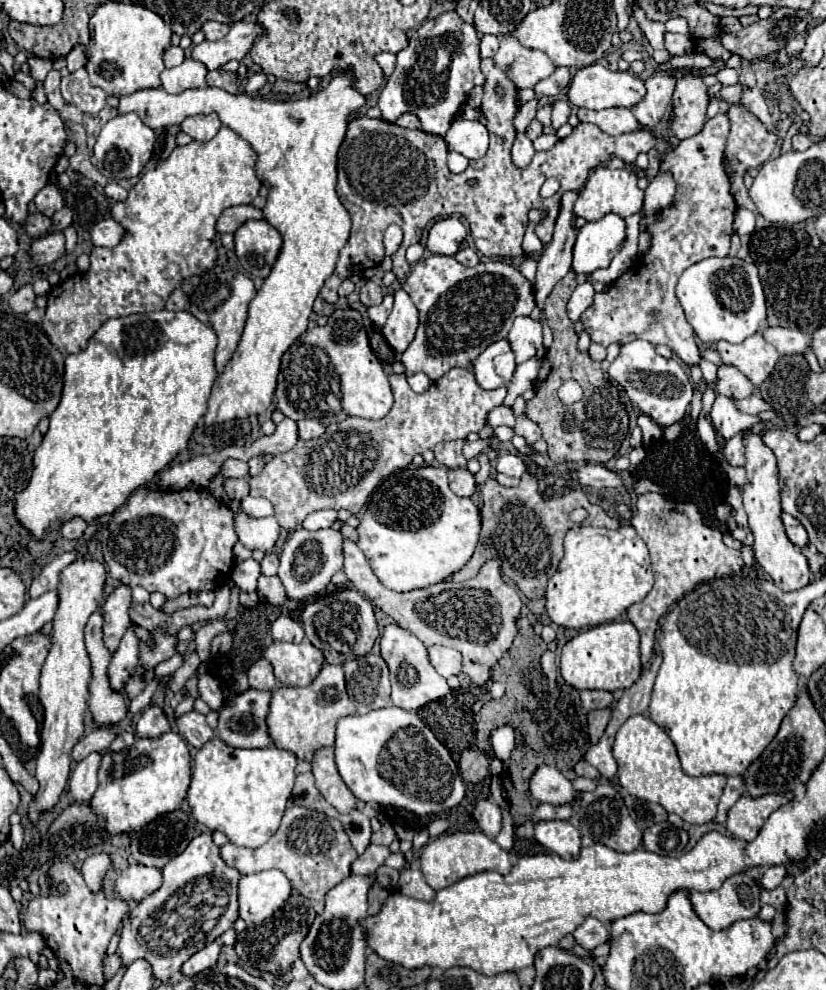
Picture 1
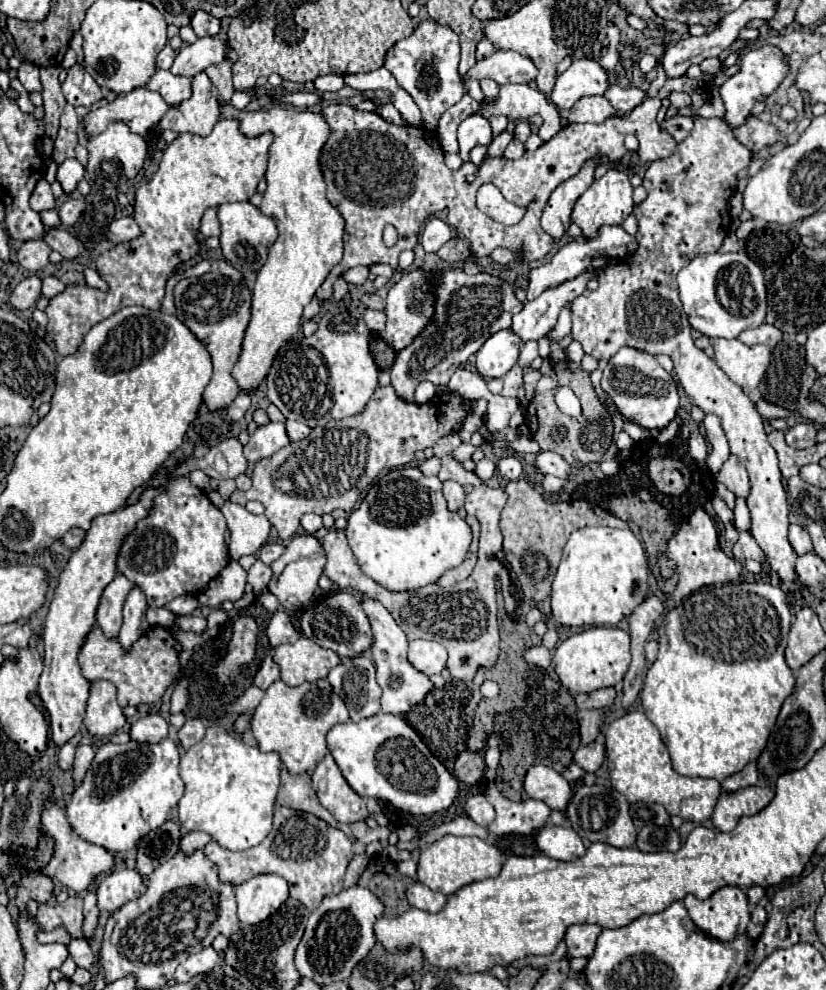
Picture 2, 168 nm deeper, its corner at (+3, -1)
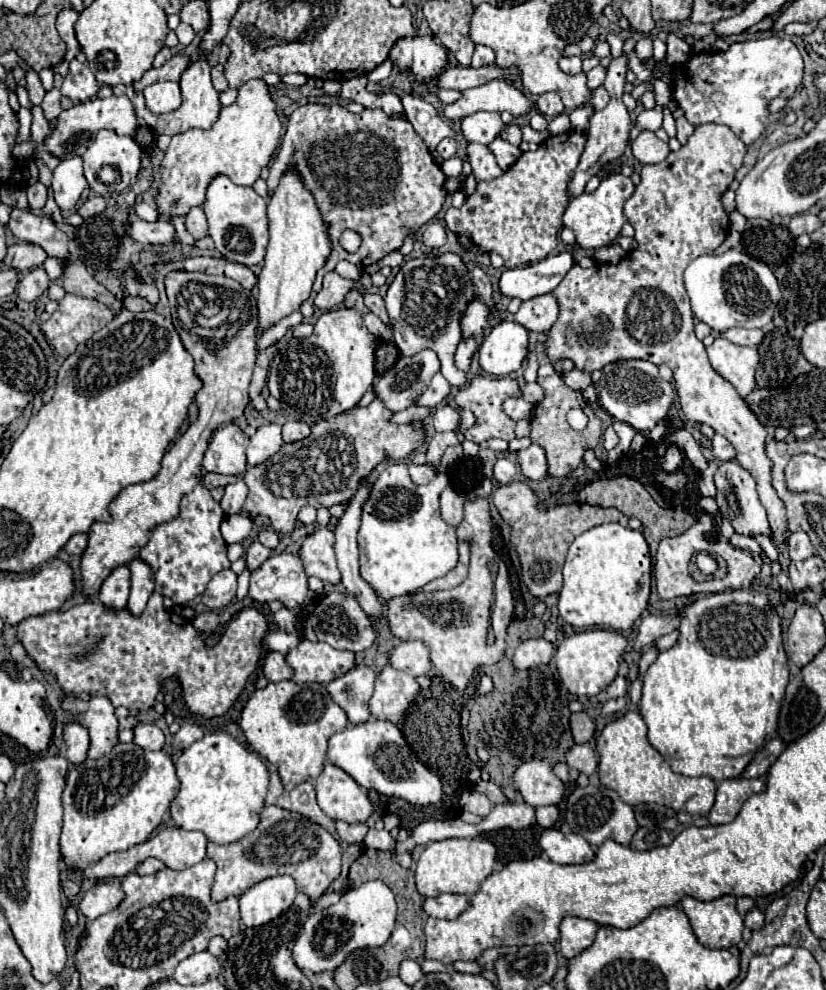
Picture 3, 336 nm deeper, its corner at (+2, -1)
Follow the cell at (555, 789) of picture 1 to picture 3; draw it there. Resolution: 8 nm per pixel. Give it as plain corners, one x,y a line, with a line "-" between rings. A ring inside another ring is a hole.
530,759
514,771
514,785
532,807
558,805
564,797
564,783
546,761

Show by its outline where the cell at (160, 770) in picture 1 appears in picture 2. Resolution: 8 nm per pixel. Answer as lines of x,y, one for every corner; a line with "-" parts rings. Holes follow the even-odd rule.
163,739
155,745
137,741
129,741
125,745
105,743
99,747
83,785
79,785
73,793
71,805
67,807
67,821
71,829
85,841
101,845
109,851
129,851
143,835
167,821
169,811
177,807
183,791
185,785
179,777
179,747
171,739

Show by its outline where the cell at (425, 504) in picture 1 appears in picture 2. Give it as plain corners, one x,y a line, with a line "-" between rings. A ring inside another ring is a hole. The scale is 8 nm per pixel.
417,467
393,469
383,475
369,489
363,503
349,515
345,535
363,573
389,591
411,591
437,583
445,571
463,563
471,545
471,527
459,511
447,509
447,501
441,493
441,479
435,475
427,477

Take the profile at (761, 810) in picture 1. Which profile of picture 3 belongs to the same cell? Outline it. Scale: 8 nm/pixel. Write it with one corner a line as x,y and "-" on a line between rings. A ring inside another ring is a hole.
726,779
726,781
720,781
718,787
716,787
716,803
714,807
710,809
708,813
708,821
712,825
724,825
724,823
730,823
742,803
754,795
754,793
762,793
766,789
766,783
764,779

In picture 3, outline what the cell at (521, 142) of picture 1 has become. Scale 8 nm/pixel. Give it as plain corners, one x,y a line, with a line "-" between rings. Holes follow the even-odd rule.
494,139
490,145
488,145
488,149
492,151
492,155
496,157
496,161
498,161
498,165
500,165
500,169
502,171
508,171
514,163
516,163
516,159
522,155
522,151
518,149
518,147
514,147
514,145
510,145
508,141
504,141
504,139

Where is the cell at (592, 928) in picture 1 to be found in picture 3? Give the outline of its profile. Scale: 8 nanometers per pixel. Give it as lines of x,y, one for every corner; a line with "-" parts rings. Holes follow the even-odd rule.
564,917
560,923
560,953
566,959
576,957
576,953
584,951
588,945
594,943
598,925
588,919
580,917

